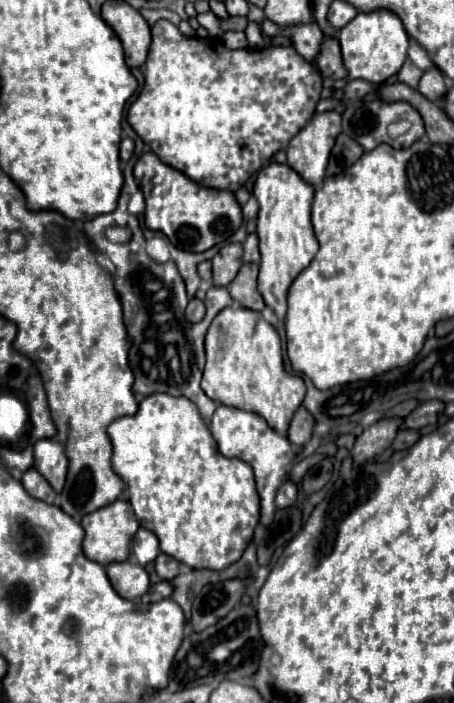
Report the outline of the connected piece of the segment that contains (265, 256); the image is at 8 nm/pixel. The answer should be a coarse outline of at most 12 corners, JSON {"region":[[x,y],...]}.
{"region":[[290,166],[258,172],[258,292],[282,322],[318,252],[314,188]]}

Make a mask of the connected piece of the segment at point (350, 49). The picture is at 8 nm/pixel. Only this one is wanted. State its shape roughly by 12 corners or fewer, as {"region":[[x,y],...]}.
{"region":[[390,10],[360,12],[338,40],[350,80],[402,68],[408,34]]}

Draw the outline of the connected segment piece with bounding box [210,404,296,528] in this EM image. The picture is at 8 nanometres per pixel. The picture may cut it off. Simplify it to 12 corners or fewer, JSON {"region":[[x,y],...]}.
{"region":[[224,406],[210,432],[226,458],[252,466],[260,524],[296,456],[260,414]]}

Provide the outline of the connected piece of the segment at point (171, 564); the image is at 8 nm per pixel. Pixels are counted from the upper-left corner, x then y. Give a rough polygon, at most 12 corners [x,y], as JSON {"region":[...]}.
{"region":[[172,556],[156,558],[156,572],[162,580],[178,576],[180,562]]}

